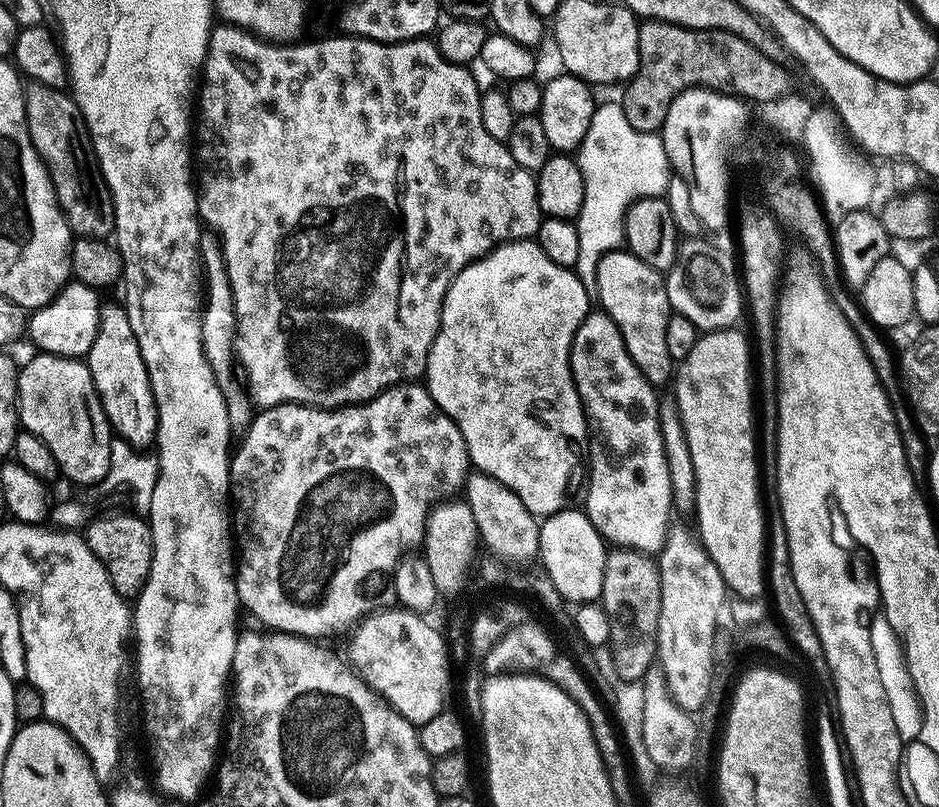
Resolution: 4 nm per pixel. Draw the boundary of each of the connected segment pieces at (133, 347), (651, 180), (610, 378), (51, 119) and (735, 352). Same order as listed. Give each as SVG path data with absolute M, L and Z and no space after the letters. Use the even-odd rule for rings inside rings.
M101 303L98 334L94 338L94 346L90 346L86 363L104 412L108 415L108 423L112 425L113 433L137 450L147 449L147 444L149 447L156 439L156 400L152 396L152 383L144 359L138 350L138 338L134 338L134 329L130 326L130 318L123 303Z
M597 103L590 130L578 149L578 163L584 179L582 210L574 221L578 230L576 277L589 290L596 286L596 267L606 253L624 244L624 215L636 200L664 196L668 190L670 165L666 150L655 132L639 132L626 122L623 103Z
M603 310L589 311L588 316L582 322L582 326L578 326L578 330L574 334L574 342L572 343L572 377L584 407L584 417L588 419L588 431L590 433L590 443L586 457L587 463L590 465L590 471L586 476L586 495L582 501L583 511L588 513L592 525L600 531L600 535L611 545L647 554L659 553L661 546L663 546L668 537L670 527L668 515L673 515L674 509L672 507L672 491L670 490L670 474L666 470L666 454L662 446L662 434L660 433L660 423L656 413L658 392L652 383L641 374L638 366L634 366L630 354L626 350L626 342L622 342L622 334L618 330L618 326Z
M28 82L24 84L24 109L32 145L48 171L69 228L86 240L111 237L116 231L112 195L92 148L92 135L71 95L45 84Z
M739 327L720 328L716 332L705 332L700 335L698 342L694 342L694 350L690 350L690 354L686 354L684 360L679 361L678 367L674 372L674 395L676 405L680 411L682 418L682 426L686 434L686 442L690 450L690 458L694 458L694 478L696 479L696 511L694 519L700 523L698 527L698 535L700 543L710 554L710 558L714 562L714 566L718 566L718 570L722 574L724 583L729 593L737 592L740 596L752 600L755 596L765 595L766 592L766 512L760 509L760 492L762 493L762 472L758 467L758 420L752 417L752 408L754 412L754 400L752 404L752 384L754 388L754 372L748 369L748 344L750 348L750 340L739 332Z

